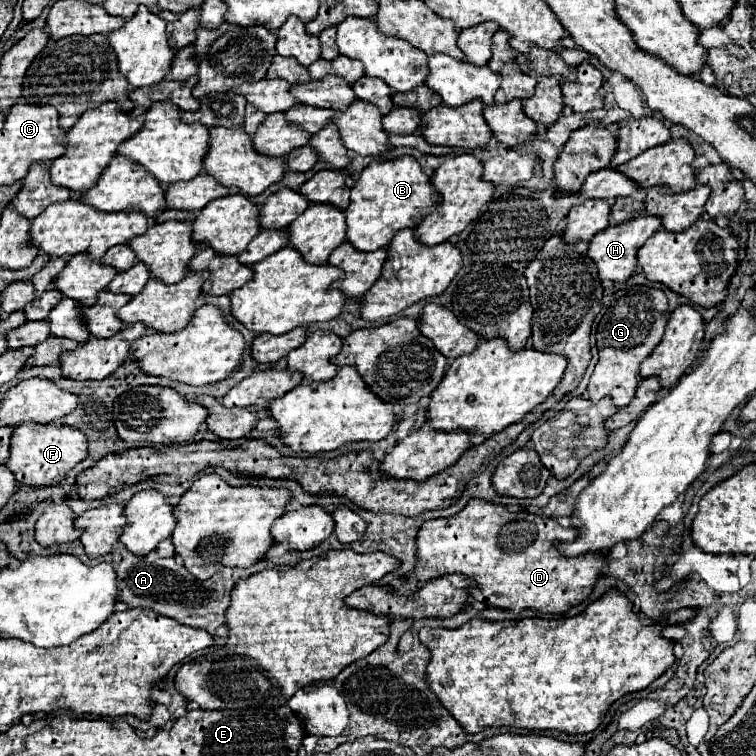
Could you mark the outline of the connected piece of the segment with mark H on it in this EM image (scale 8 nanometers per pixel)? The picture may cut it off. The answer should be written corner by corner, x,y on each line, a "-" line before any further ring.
642,216
642,218
634,218
634,222
626,222
624,226
608,226
606,230
598,232
590,244
588,244
588,256
594,260
596,268
598,268
598,276
600,280
612,280
612,282
626,282
634,268
636,268
636,252
638,248
650,238
654,236
654,232
658,232
662,226
660,218
654,216

